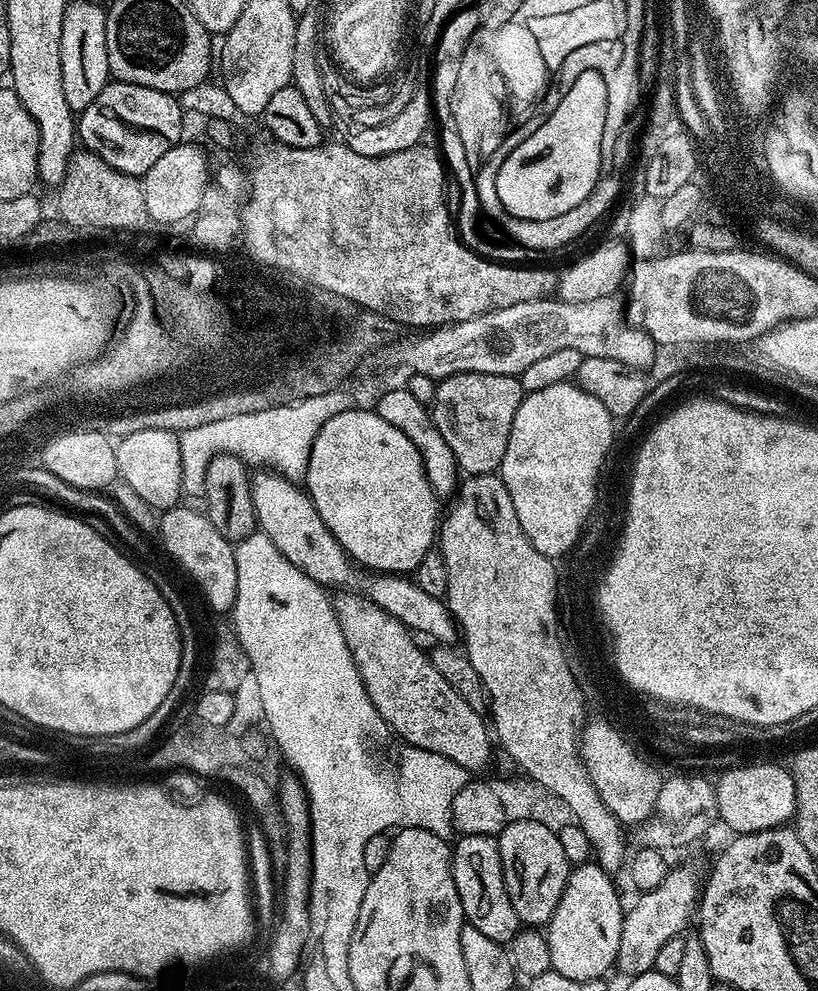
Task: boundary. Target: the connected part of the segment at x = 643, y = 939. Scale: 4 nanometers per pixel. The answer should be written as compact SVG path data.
M669 867L666 878L658 885L658 890L639 893L630 907L624 913L622 938L618 946L618 964L624 967L628 974L653 971L655 958L659 950L670 939L679 937L687 926L688 919L693 919L698 908L702 891L702 876L692 868Z

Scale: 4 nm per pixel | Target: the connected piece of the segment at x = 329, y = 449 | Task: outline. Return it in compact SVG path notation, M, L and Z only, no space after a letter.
M359 406L347 408L334 414L334 418L318 430L308 459L307 480L306 491L322 522L326 522L330 534L334 534L357 565L376 574L412 574L418 562L433 551L438 540L438 497L426 476L420 451L398 426L390 426L375 410L367 412Z

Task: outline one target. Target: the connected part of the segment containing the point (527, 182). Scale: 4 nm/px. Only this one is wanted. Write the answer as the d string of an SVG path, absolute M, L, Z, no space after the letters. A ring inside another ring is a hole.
M586 69L575 79L576 88L568 92L568 100L559 104L548 117L548 124L542 124L540 132L504 164L504 172L500 172L500 196L504 196L504 208L512 208L512 212L520 212L520 216L548 216L558 218L558 214L566 214L573 206L578 206L582 198L594 190L602 175L602 126L606 126L606 82L602 82L602 74Z

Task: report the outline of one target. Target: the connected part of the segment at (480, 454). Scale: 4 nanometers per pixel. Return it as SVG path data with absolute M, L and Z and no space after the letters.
M459 372L439 381L436 386L436 397L432 399L430 411L432 421L438 432L445 438L453 451L456 464L461 473L468 476L493 474L499 469L506 454L506 442L510 442L510 430L514 426L514 414L523 402L526 393L515 376L502 374L482 374L481 372Z

